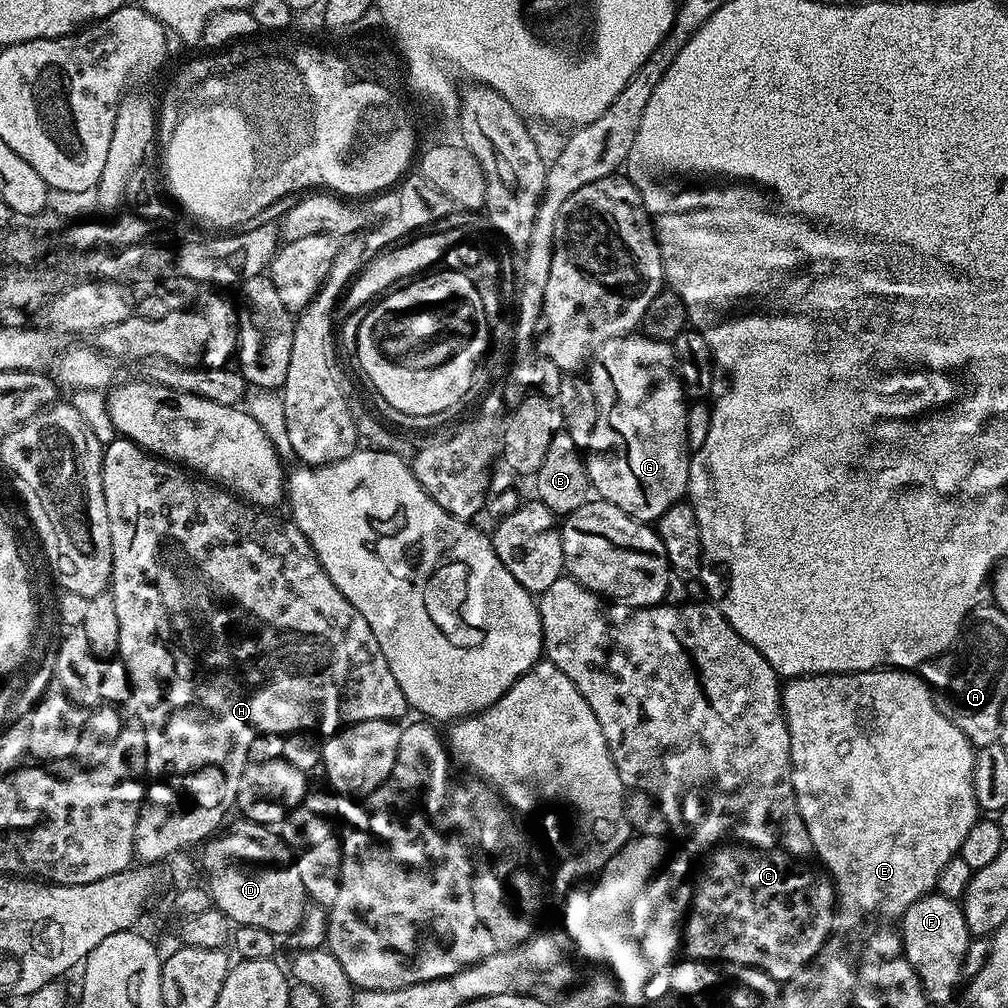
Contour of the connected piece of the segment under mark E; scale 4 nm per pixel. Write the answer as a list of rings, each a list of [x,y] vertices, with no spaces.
[[[881,668],[875,672],[827,672],[821,676],[798,676],[783,685],[780,703],[784,706],[786,726],[790,730],[792,792],[796,796],[794,808],[802,822],[806,822],[806,830],[810,830],[815,859],[821,860],[819,863],[827,869],[832,883],[836,885],[839,915],[841,912],[848,924],[858,923],[867,912],[893,918],[903,916],[910,905],[918,902],[918,898],[935,889],[942,866],[960,854],[962,842],[966,834],[970,834],[970,826],[981,819],[982,809],[976,802],[972,781],[977,749],[973,748],[966,734],[962,734],[962,730],[958,730],[958,726],[954,726],[954,722],[938,710],[928,683],[912,670]]]

